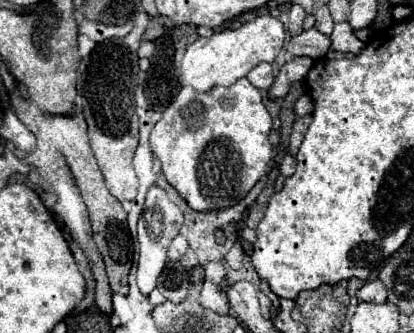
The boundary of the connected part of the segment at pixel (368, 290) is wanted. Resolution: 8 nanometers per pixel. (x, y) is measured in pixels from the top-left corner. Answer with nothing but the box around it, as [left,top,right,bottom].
[356,279,386,303]

